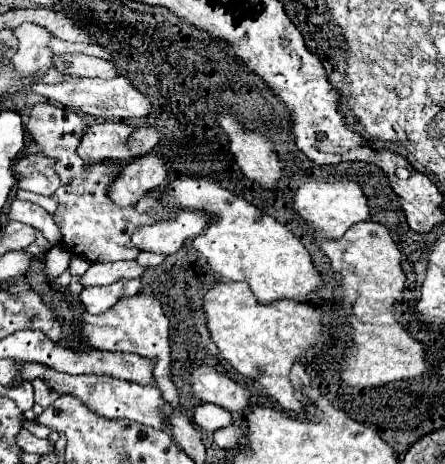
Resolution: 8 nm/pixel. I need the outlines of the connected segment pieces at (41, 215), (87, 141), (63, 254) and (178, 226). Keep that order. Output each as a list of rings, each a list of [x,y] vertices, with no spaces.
[[[14,200],[12,206],[10,206],[10,212],[8,212],[8,220],[22,222],[22,224],[36,224],[36,228],[50,242],[50,246],[60,246],[58,226],[54,226],[54,220],[50,218],[50,214],[44,208],[32,204],[32,202]]]
[[[92,124],[86,128],[76,154],[84,160],[84,164],[92,164],[104,158],[130,158],[126,140],[134,128],[126,124]]]
[[[54,247],[48,251],[46,263],[47,282],[60,276],[68,268],[72,256],[70,253],[61,247]]]
[[[178,212],[172,220],[162,220],[150,226],[138,228],[128,246],[138,248],[140,252],[156,252],[156,254],[174,254],[182,248],[184,240],[196,238],[202,234],[206,224],[210,222],[208,214],[202,212]]]

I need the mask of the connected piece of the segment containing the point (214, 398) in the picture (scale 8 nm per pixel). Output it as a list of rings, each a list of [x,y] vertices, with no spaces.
[[[200,366],[190,374],[190,386],[192,394],[202,400],[216,404],[230,414],[242,412],[248,408],[248,390],[228,376],[220,374],[212,366]]]

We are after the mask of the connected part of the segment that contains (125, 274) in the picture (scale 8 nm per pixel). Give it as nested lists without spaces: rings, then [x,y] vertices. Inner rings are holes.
[[[124,260],[124,262],[110,262],[110,264],[92,264],[88,272],[80,278],[82,286],[108,286],[118,280],[130,280],[130,278],[140,278],[144,272],[142,266],[138,266],[134,260]]]

